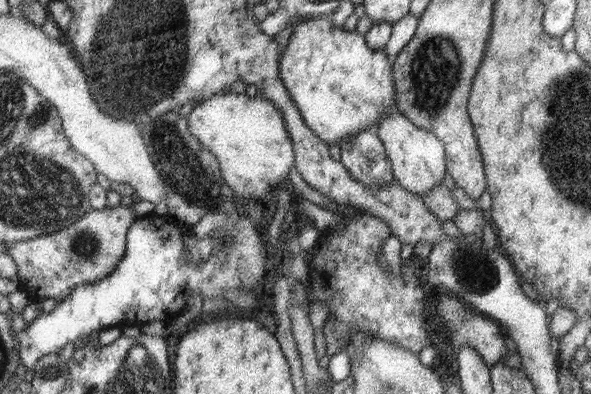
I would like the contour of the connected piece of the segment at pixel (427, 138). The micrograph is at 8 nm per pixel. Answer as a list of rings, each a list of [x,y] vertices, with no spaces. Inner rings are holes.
[[[398,107],[396,110],[384,114],[384,119],[375,129],[387,149],[395,181],[420,197],[435,189],[436,183],[440,183],[442,177],[446,175],[443,141],[431,132],[412,124],[408,116],[400,112]]]

